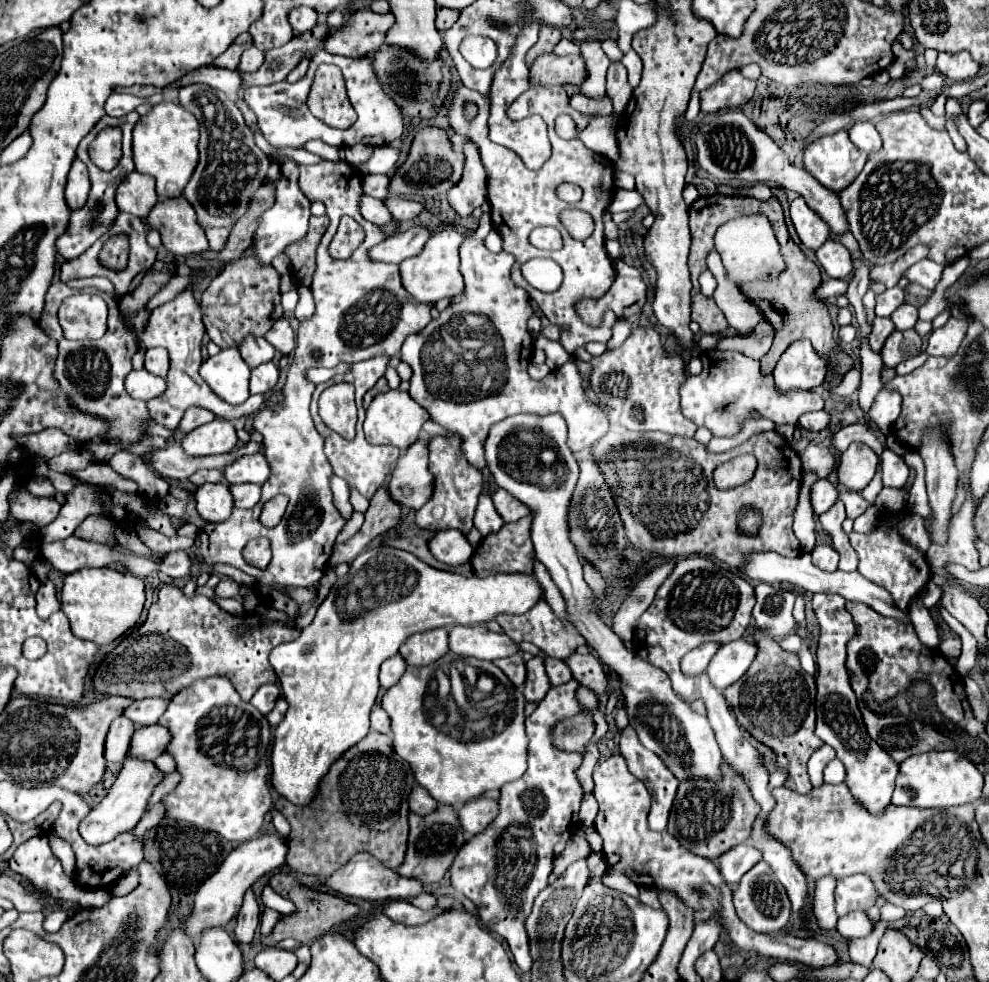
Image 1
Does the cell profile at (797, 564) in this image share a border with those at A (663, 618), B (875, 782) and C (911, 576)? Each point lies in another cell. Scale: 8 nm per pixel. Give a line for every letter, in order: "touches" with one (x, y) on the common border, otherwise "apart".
A: touches (745, 577)
B: touches (830, 593)
C: touches (883, 587)

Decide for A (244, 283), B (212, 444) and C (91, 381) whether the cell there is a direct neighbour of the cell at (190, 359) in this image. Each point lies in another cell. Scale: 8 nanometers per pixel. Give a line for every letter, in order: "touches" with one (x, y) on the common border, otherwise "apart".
A: touches (201, 318)
B: touches (223, 418)
C: touches (147, 409)

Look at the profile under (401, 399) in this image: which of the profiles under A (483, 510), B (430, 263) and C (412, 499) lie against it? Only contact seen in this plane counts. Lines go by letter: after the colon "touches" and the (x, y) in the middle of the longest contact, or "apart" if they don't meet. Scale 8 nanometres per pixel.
A: apart
B: apart
C: touches (412, 444)

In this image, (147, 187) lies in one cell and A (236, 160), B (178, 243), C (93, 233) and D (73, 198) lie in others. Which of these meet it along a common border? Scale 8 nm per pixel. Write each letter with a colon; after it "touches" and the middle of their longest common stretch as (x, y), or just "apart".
A: apart
B: touches (151, 210)
C: touches (116, 189)
D: apart

